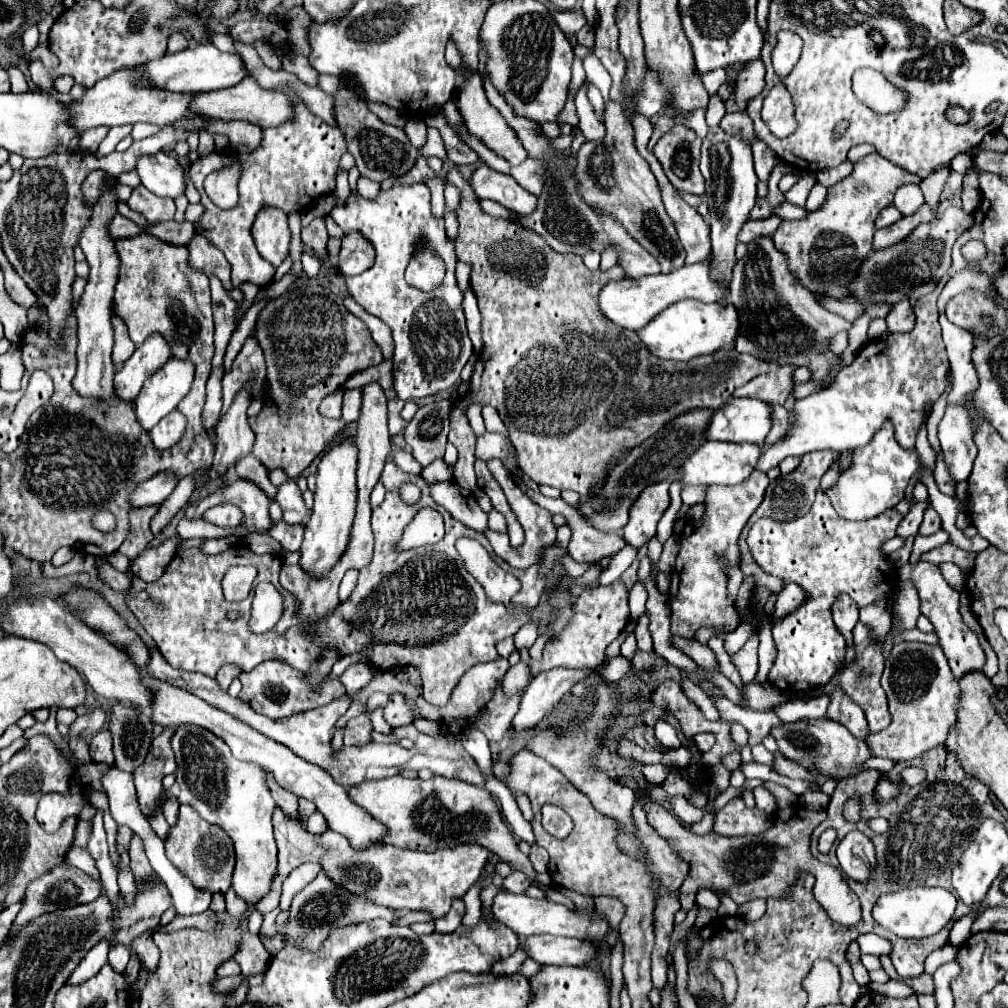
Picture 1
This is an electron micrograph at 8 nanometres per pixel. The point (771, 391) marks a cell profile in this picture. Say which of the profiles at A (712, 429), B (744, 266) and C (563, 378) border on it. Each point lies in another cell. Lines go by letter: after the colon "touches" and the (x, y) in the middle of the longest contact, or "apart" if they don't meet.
A: touches (750, 396)
B: touches (784, 364)
C: touches (749, 381)

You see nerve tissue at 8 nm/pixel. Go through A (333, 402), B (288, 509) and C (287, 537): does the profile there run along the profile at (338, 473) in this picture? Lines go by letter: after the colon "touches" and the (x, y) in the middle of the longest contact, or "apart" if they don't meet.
A: apart
B: touches (309, 518)
C: touches (303, 538)

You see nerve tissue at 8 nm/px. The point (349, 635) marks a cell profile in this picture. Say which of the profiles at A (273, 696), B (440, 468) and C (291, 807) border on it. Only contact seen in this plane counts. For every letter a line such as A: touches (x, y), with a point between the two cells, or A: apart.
A: touches (275, 659)
B: touches (425, 479)
C: apart

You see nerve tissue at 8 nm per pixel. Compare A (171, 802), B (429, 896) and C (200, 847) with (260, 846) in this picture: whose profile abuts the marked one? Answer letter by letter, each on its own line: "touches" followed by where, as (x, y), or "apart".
A: touches (177, 798)
B: touches (277, 856)
C: touches (222, 829)

